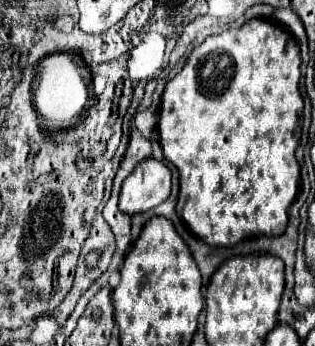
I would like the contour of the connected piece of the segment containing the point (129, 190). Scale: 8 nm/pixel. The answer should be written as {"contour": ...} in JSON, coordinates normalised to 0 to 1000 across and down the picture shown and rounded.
{"contour":[[[460,460],[384,535],[378,604],[403,621],[454,616],[511,592],[543,558],[543,494],[492,460]]]}

